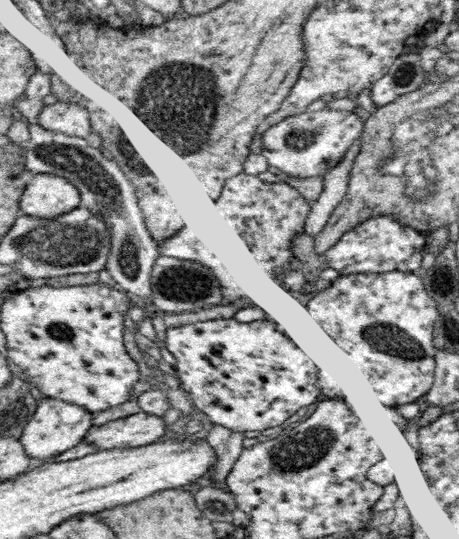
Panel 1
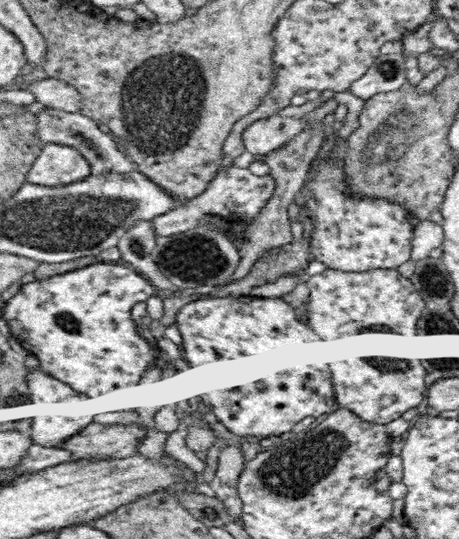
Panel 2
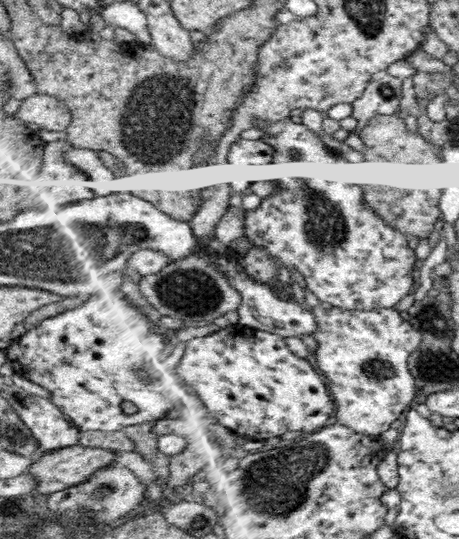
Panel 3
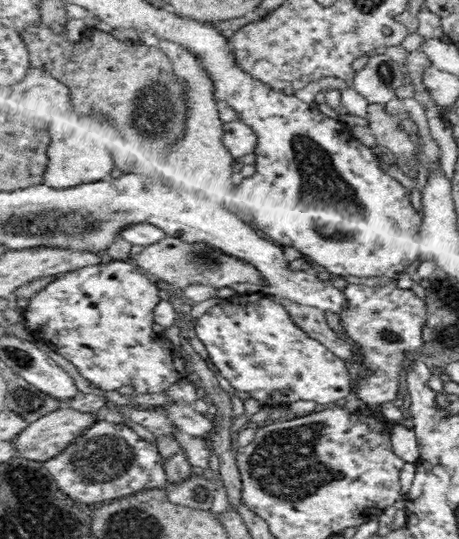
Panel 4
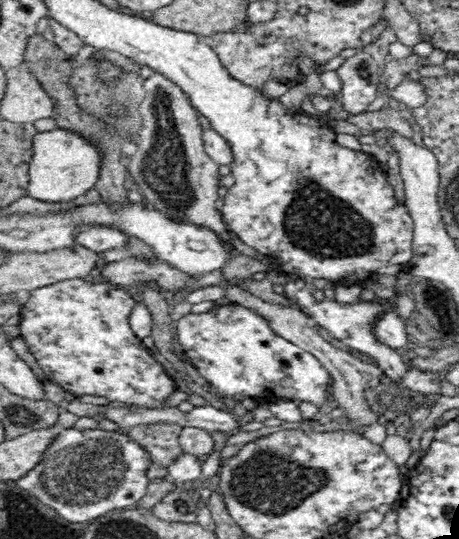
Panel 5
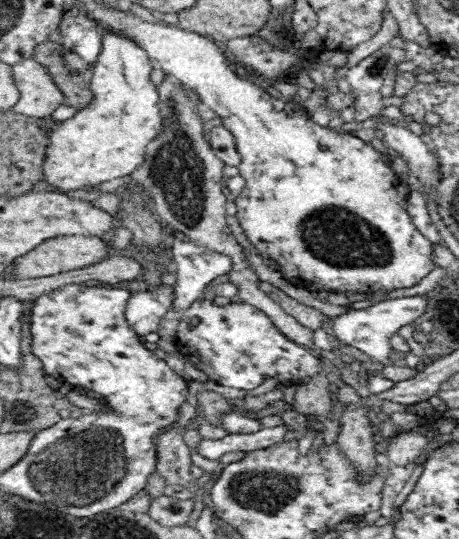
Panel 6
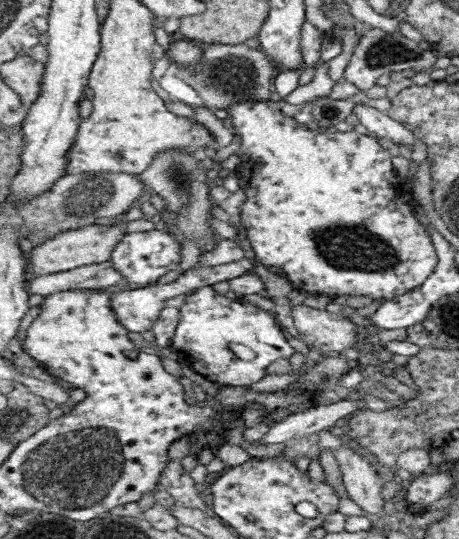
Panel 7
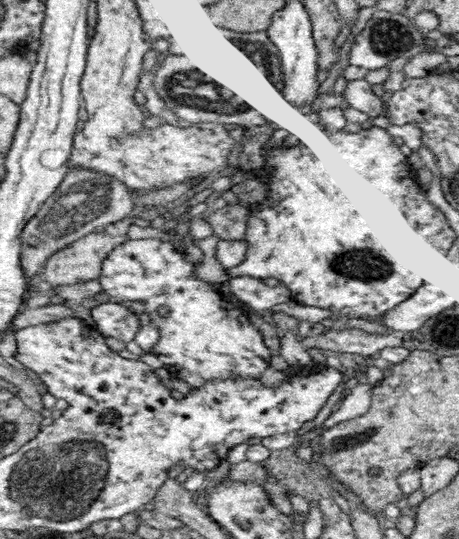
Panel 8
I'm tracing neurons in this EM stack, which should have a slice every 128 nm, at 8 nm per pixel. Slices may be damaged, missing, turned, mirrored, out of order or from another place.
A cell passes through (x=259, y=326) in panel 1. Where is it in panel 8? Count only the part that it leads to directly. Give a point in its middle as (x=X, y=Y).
(x=206, y=338)

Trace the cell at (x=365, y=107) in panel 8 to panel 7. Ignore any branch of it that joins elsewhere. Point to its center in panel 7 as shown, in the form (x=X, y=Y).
(x=379, y=123)

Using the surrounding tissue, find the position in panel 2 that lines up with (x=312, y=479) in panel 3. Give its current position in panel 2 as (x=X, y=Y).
(x=318, y=477)

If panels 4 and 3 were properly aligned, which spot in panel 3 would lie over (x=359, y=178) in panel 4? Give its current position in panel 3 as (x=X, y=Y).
(x=356, y=213)

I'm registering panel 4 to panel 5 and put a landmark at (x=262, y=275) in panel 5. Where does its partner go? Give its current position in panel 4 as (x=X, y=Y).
(x=279, y=268)

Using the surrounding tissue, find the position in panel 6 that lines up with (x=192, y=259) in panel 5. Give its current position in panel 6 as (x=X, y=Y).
(x=201, y=258)

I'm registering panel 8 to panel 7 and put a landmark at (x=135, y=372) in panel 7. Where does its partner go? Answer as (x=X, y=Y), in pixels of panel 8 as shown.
(x=127, y=380)

